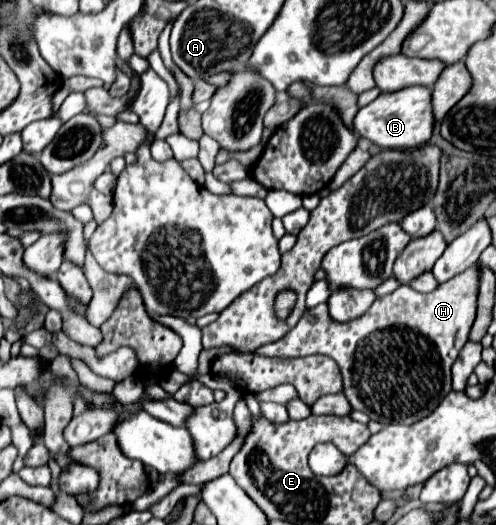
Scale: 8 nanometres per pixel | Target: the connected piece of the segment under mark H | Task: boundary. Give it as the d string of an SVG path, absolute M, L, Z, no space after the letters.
M478 264L452 280L440 284L436 290L422 294L410 286L400 286L388 296L376 298L374 304L358 318L348 322L332 320L328 304L308 308L300 322L280 340L268 342L254 350L260 356L296 358L300 352L322 352L336 360L344 380L344 396L354 410L362 410L370 420L382 424L414 424L436 410L440 400L452 390L450 368L458 358L460 350L468 342L472 322L476 318L476 288L478 288Z

